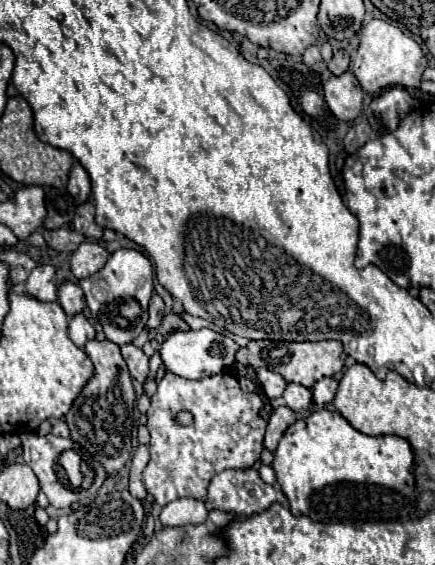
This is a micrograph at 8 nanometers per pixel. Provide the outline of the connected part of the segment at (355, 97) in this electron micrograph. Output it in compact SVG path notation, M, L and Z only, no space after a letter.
M351 73L331 77L323 85L323 95L331 113L341 121L353 121L361 113L365 93Z

